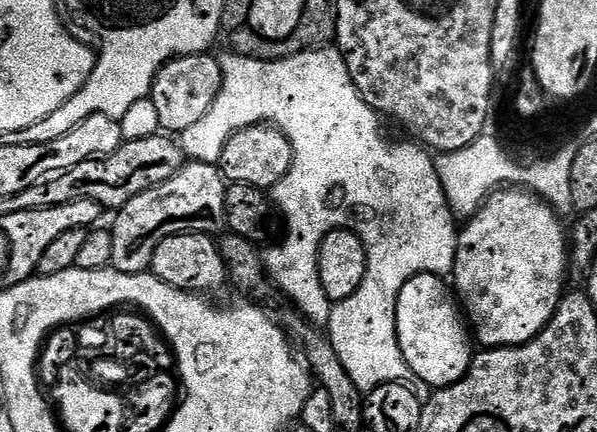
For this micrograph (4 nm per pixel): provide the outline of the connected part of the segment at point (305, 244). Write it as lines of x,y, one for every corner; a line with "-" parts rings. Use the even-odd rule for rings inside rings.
307,49
291,58
274,62
248,59
247,56
232,52
226,54
226,58
223,58
225,79
219,96
211,112
199,120
196,128
185,130
179,136
181,151
187,156
204,155
201,153
205,150
205,138
209,142
215,141
217,130
236,132
249,126
268,124
277,127
283,136
287,136
293,163
287,176
283,176
283,180
279,180
279,184
271,191
280,217
281,214
285,217
286,238
282,240
281,246
270,245
270,250
264,251
264,266
268,277
310,323
321,328
329,318
328,340
357,390
368,392
388,382
402,382
411,388
415,400
422,404
428,402
430,386
419,380
415,372
411,372
399,348
397,301
403,284
407,284
407,280
416,274
449,276
453,273
459,226
458,223
453,223
455,215
445,199
443,184
439,184
436,161
431,157
430,151
420,145
400,146
397,142
385,139
385,134
381,131
382,119
353,87
351,72
340,50
-
333,230
353,230
359,240
363,240
367,252
367,272
363,276
363,284
359,284
359,292
336,303
329,314
331,303
319,280
319,248

